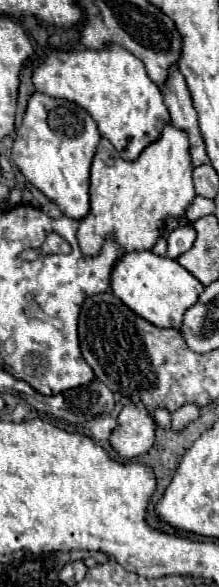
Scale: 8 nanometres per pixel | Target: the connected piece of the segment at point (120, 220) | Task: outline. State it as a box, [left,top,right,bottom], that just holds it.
[77,124,195,256]

